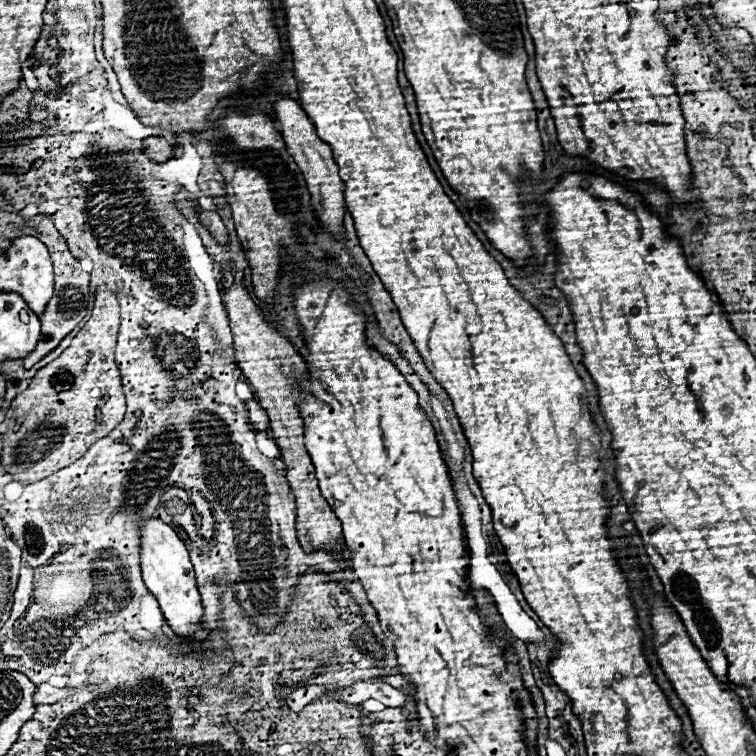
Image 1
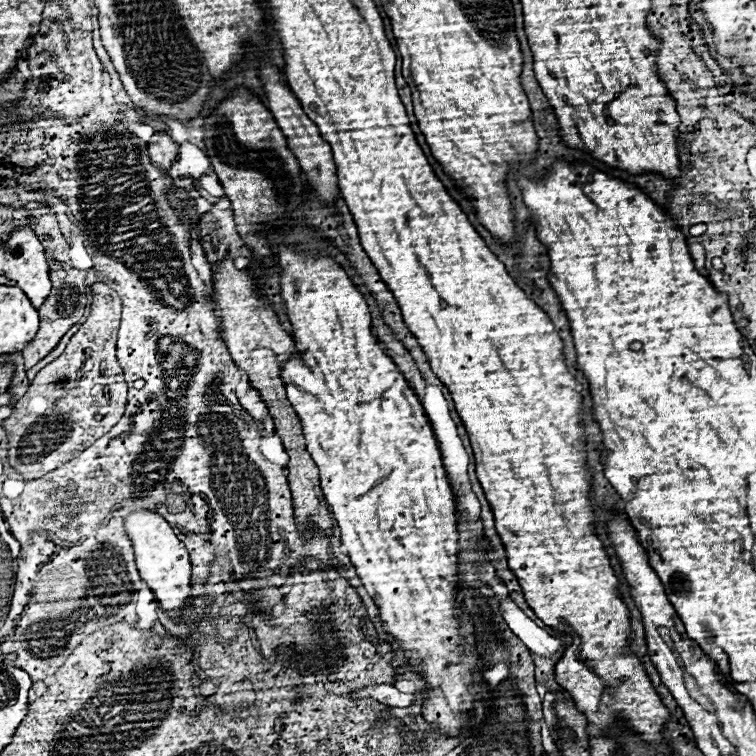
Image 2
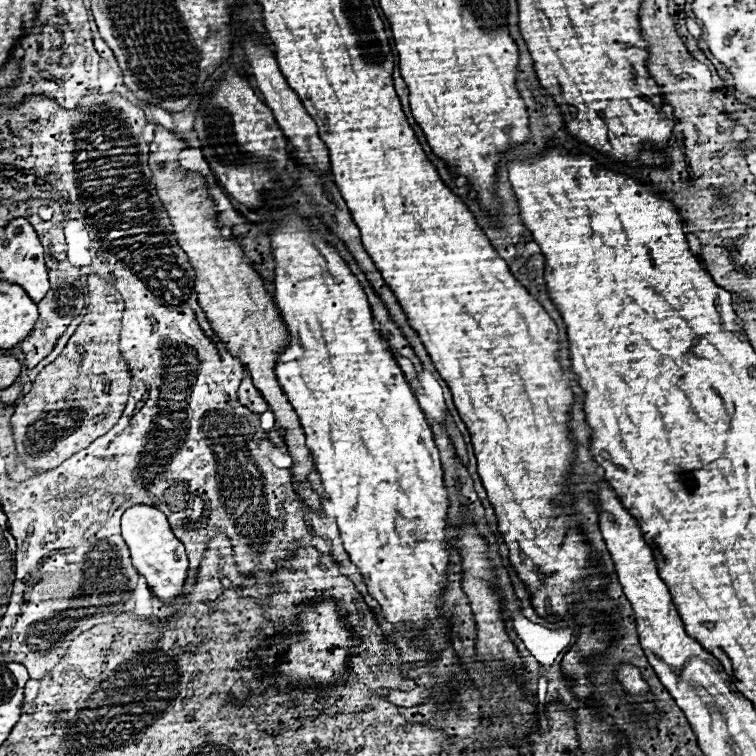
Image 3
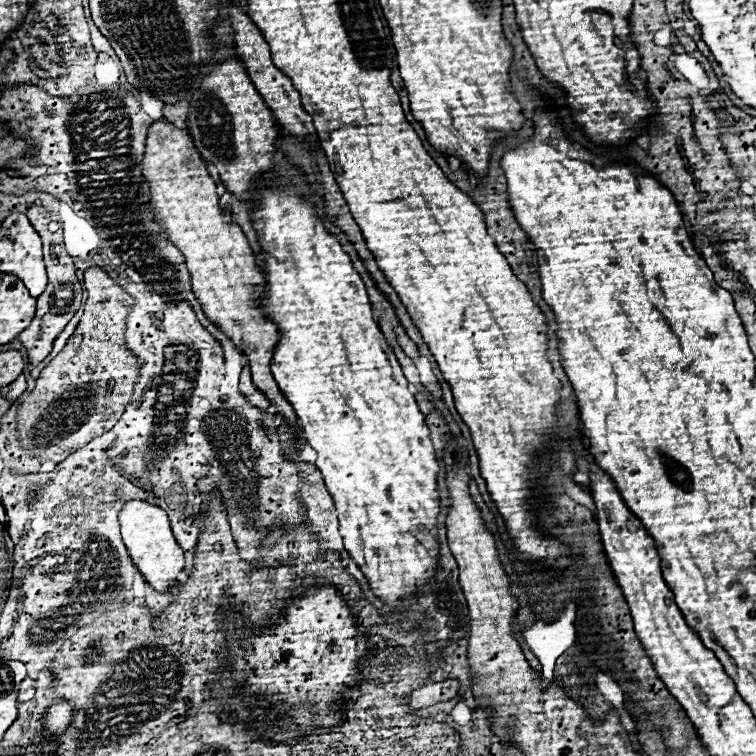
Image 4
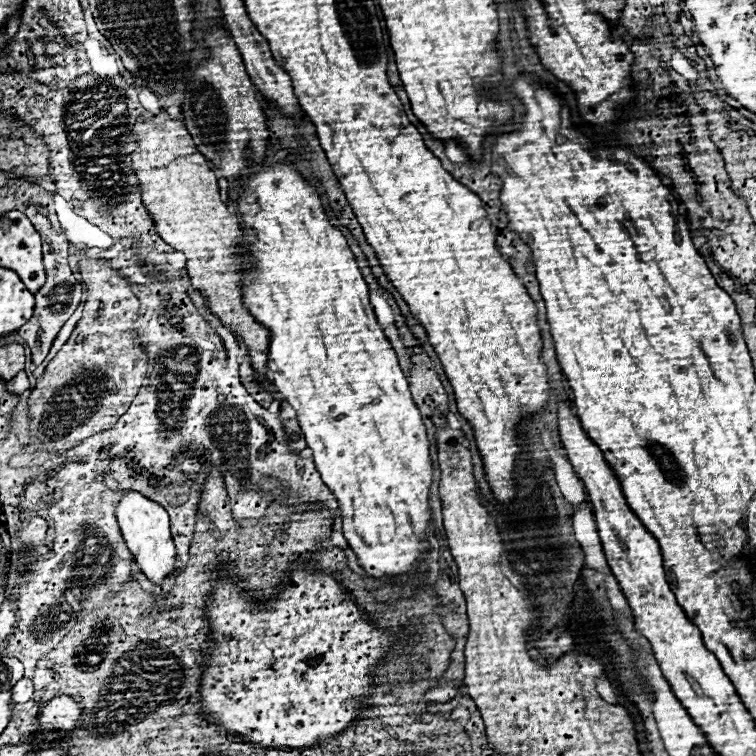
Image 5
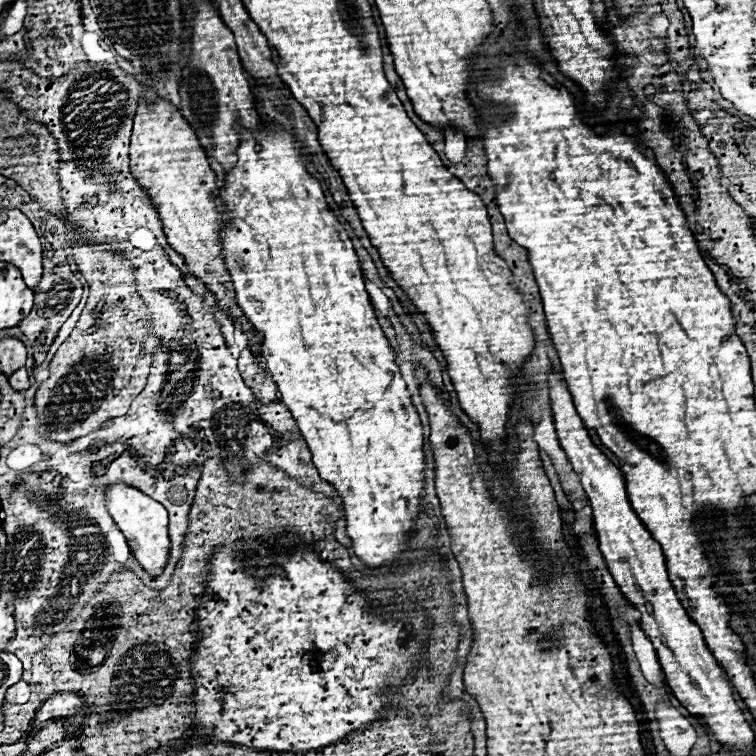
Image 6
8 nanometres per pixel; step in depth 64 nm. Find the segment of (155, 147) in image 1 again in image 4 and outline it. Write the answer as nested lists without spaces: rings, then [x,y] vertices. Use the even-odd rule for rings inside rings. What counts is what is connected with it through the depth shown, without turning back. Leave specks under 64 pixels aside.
[[[154,122],[148,128],[142,174],[150,184],[150,206],[158,214],[158,222],[162,224],[166,236],[186,256],[186,266],[192,276],[192,290],[202,304],[204,314],[232,340],[242,354],[246,354],[256,388],[268,396],[278,414],[284,416],[284,420],[294,428],[296,414],[292,412],[288,400],[280,396],[280,388],[276,388],[276,380],[272,380],[270,372],[272,352],[280,340],[280,330],[276,324],[272,324],[272,320],[268,320],[268,316],[264,316],[264,310],[260,308],[260,296],[264,296],[264,276],[256,270],[252,250],[240,226],[224,222],[216,182],[210,178],[204,160],[200,154],[196,154],[194,144],[184,130],[164,122]]]

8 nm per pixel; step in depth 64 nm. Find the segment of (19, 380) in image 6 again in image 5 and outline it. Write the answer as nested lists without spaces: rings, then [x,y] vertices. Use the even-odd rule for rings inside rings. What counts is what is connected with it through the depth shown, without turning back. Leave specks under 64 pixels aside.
[[[22,370],[22,372],[18,372],[10,382],[6,382],[6,388],[8,388],[8,392],[12,392],[12,394],[22,394],[22,392],[26,392],[28,388],[30,388],[30,382],[28,382],[28,376],[26,376],[26,372]]]

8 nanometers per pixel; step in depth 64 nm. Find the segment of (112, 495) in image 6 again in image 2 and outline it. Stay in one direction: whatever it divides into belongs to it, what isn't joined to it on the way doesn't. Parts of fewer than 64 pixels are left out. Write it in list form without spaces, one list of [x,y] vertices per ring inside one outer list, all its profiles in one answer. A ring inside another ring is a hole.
[[[142,510],[142,512],[130,514],[126,518],[126,532],[132,540],[132,546],[134,546],[134,552],[136,552],[136,566],[138,566],[138,572],[140,572],[142,580],[156,594],[162,610],[176,624],[184,622],[186,620],[186,610],[190,610],[192,598],[194,598],[192,586],[190,586],[192,566],[190,566],[188,550],[176,538],[170,524],[156,512]]]

